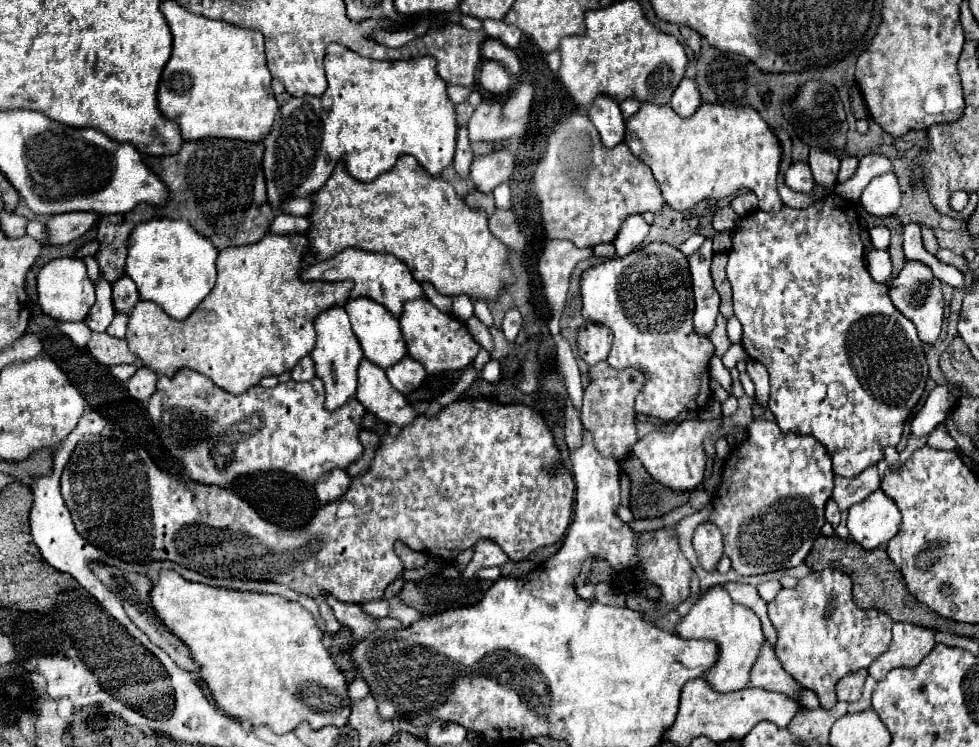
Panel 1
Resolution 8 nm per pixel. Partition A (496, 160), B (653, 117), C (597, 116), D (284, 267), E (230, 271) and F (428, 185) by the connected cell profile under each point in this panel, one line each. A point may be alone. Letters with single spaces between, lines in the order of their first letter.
A
B
C
D E
F

